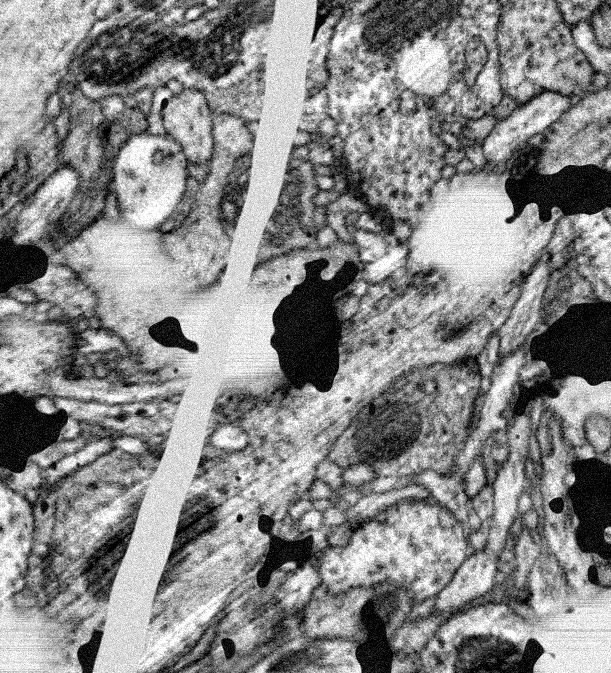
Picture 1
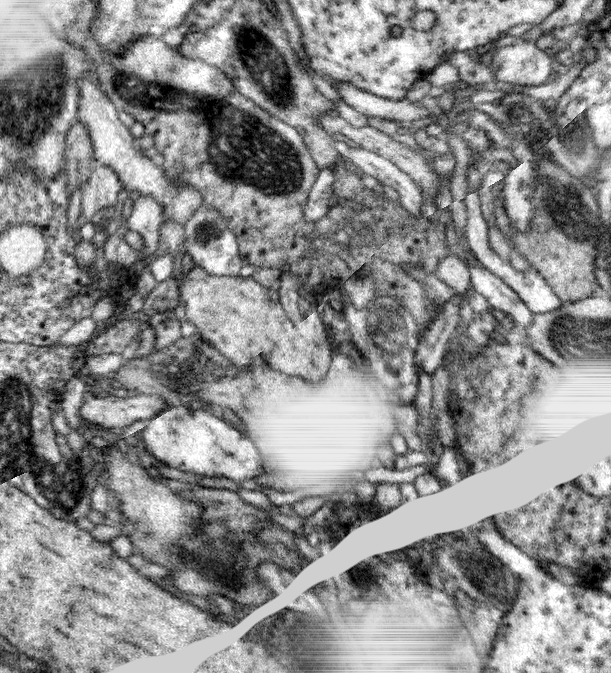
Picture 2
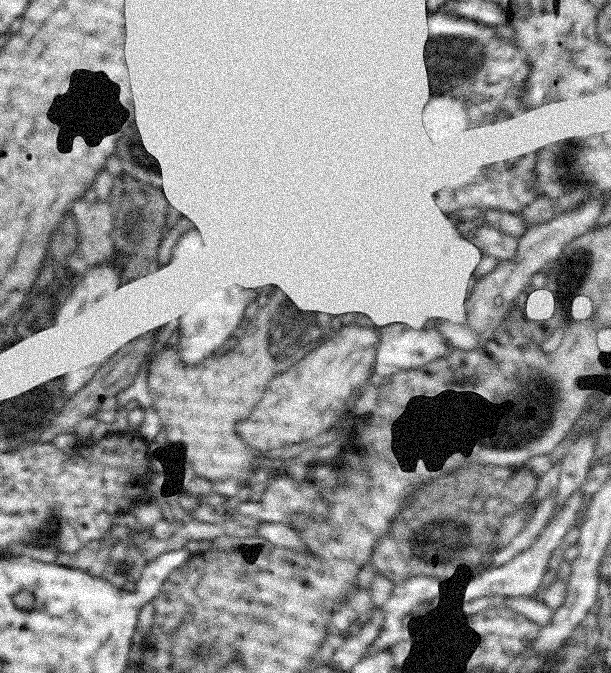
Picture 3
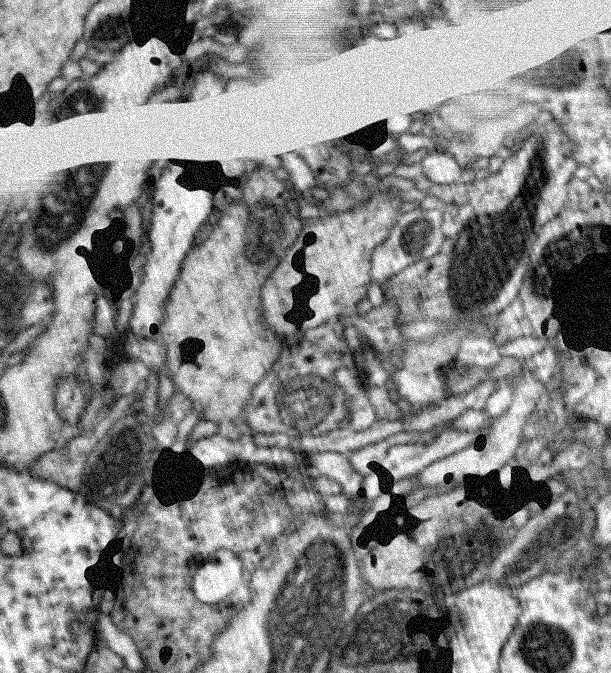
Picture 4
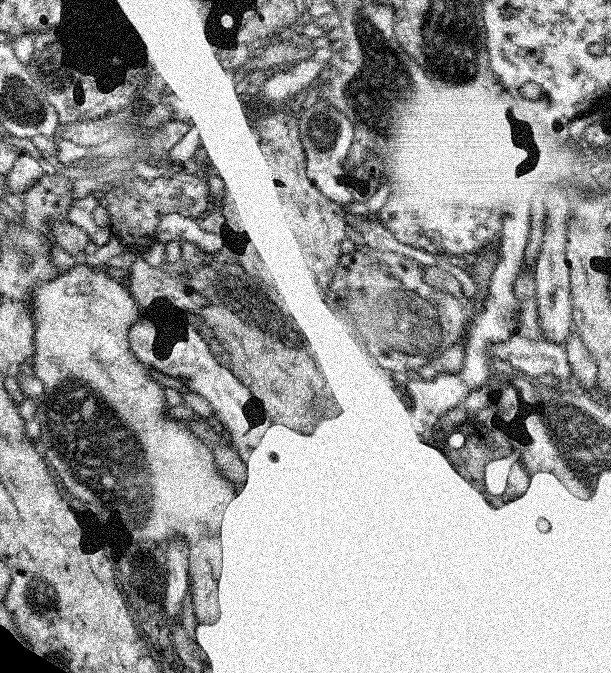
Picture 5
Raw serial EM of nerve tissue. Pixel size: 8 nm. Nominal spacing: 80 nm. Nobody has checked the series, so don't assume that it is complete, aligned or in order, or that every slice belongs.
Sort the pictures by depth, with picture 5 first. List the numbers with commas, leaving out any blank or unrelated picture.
5, 4, 2, 3, 1

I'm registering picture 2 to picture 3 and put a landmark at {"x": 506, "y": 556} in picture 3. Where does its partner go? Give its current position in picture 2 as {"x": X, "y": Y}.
{"x": 419, "y": 179}

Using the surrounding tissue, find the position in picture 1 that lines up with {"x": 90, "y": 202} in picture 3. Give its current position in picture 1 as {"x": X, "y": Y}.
{"x": 34, "y": 128}

